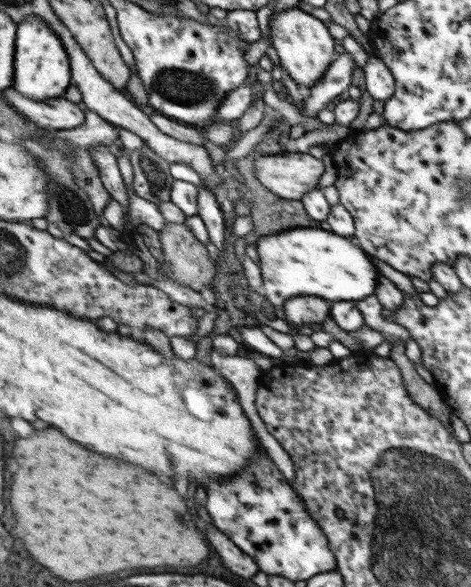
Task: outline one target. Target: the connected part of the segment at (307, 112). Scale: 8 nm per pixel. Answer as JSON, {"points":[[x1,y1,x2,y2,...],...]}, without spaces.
{"points":[[348,52,338,54,333,63,328,65,324,78,313,88,309,88,309,95,303,97,301,112,307,117,316,117,320,109,337,95,345,96,347,88,351,85,353,71,353,58]]}

